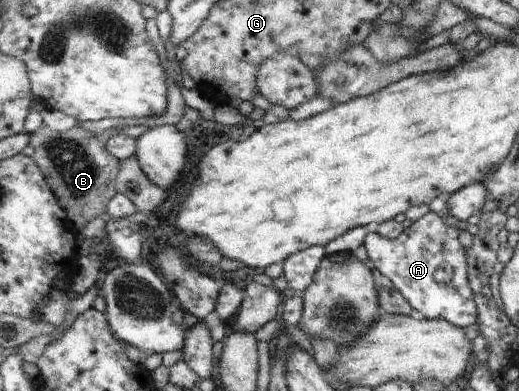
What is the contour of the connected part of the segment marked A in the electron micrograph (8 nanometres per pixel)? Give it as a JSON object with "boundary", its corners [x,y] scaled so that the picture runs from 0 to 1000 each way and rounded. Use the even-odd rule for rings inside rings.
{"boundary":[[[827,542],[784,583],[767,611],[746,609],[717,588],[701,611],[701,627],[709,637],[715,678],[757,721],[763,739],[780,754],[800,793],[815,801],[825,816],[859,818],[896,839],[921,821],[921,790],[915,790],[917,760],[904,724],[904,668],[896,657],[896,637],[884,606],[888,588],[861,575],[850,550]]]}

